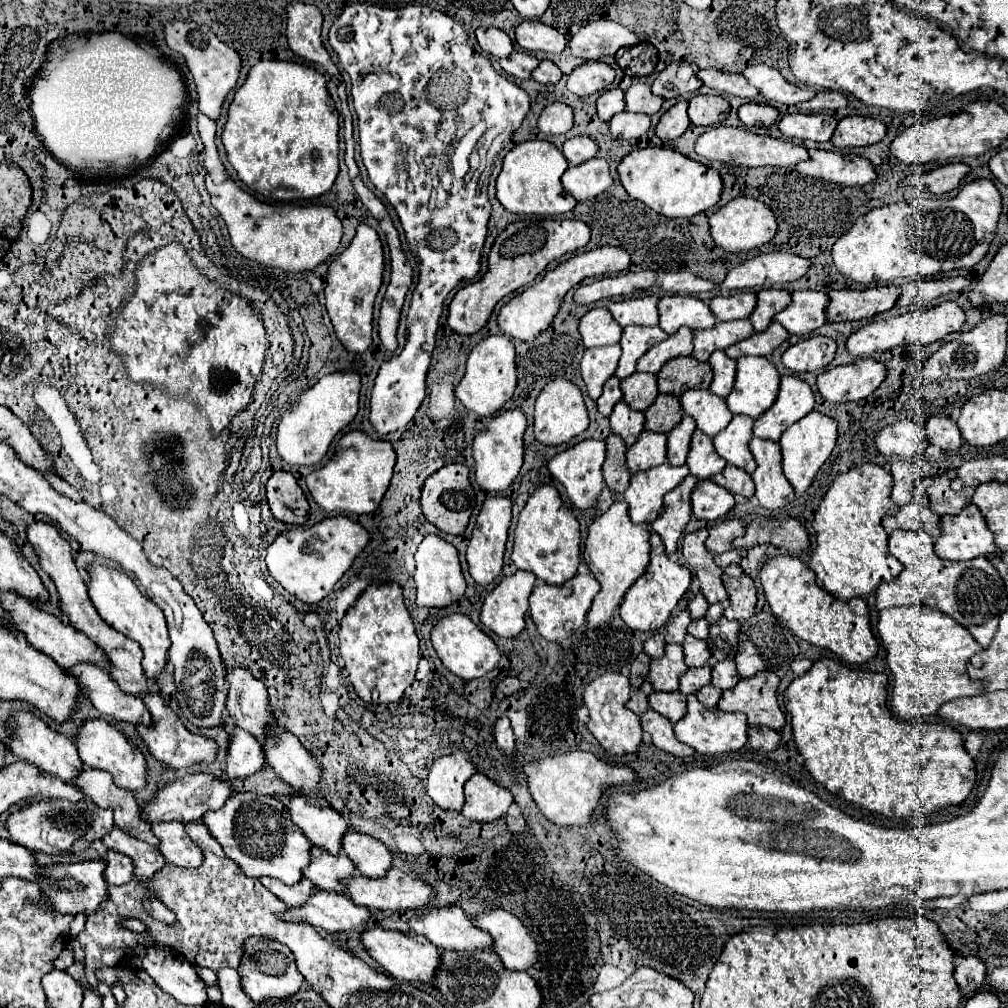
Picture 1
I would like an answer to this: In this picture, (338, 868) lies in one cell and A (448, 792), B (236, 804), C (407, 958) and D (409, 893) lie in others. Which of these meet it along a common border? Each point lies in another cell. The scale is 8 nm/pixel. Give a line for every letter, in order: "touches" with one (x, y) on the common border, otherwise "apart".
A: apart
B: touches (308, 864)
C: apart
D: touches (343, 884)

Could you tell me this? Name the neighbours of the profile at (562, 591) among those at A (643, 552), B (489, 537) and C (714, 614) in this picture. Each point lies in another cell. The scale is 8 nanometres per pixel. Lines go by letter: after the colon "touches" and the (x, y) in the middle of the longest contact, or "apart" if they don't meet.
A: touches (594, 598)
B: apart
C: apart

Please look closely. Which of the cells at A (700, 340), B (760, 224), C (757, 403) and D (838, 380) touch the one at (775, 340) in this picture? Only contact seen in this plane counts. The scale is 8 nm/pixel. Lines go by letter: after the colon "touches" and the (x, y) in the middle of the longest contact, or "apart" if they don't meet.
A: touches (739, 341)
B: apart
C: touches (752, 355)
D: apart

